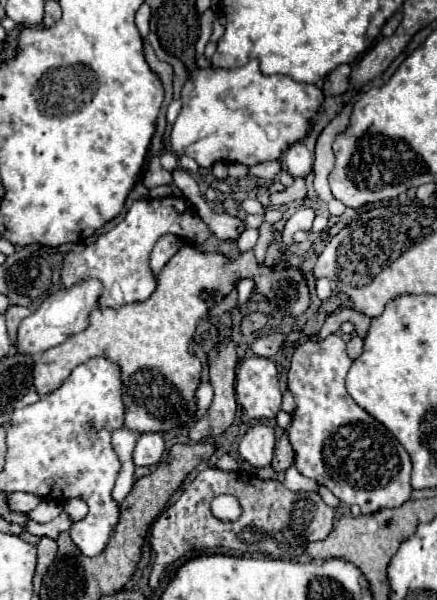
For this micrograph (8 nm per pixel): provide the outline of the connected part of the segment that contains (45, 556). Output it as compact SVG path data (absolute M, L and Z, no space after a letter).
M42 536L40 542L38 542L38 568L36 568L36 582L46 574L48 566L54 562L58 554L58 546L56 546L56 540L48 538L48 536Z

